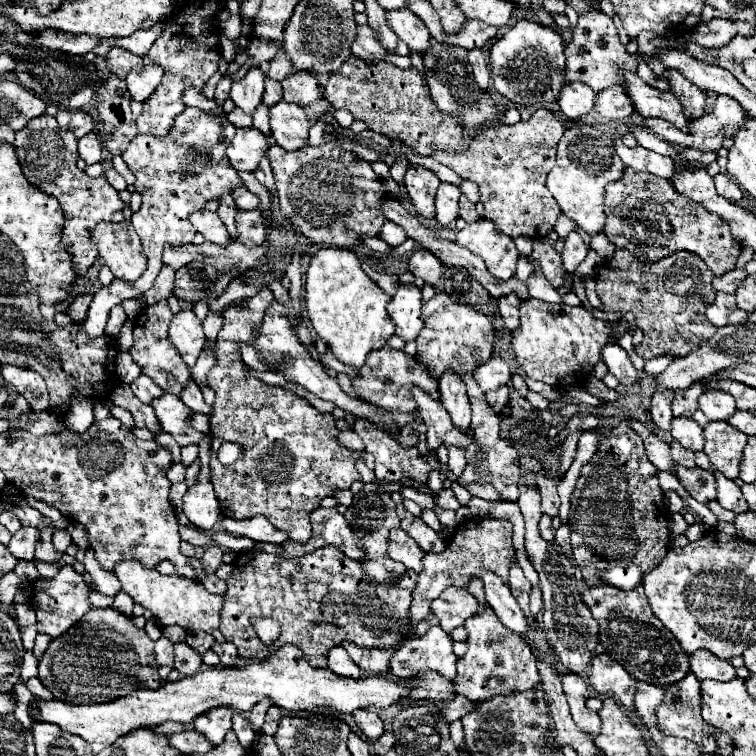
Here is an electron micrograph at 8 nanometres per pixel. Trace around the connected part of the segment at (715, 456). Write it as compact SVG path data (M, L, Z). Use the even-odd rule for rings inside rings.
M708 422L704 428L704 438L704 452L710 458L712 468L730 480L738 478L740 456L748 436L728 422Z

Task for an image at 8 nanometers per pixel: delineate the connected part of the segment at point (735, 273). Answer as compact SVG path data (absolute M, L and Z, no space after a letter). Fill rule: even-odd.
M734 268L734 270L726 272L724 276L714 276L714 278L712 278L712 286L714 286L716 292L734 292L736 286L738 286L746 276L748 276L748 274L746 274L744 268L740 268L740 270Z

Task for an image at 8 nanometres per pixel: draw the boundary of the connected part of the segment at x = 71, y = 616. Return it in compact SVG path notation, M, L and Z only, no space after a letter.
M62 566L60 572L50 578L50 580L42 580L38 578L38 584L40 588L34 592L32 596L32 604L36 608L36 628L38 632L44 632L52 638L68 632L88 610L90 610L90 604L88 604L88 584L84 582L82 574L78 574L72 566Z

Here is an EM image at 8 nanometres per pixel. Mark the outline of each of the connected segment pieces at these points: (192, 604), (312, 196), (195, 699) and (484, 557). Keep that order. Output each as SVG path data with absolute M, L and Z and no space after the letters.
M120 560L114 566L114 574L122 582L122 590L132 596L132 600L158 618L162 626L176 624L188 632L212 632L220 626L220 606L222 596L210 594L200 580L192 580L180 574L160 574L156 568L144 568L138 560Z
M326 128L324 138L320 146L306 146L300 152L284 152L278 144L272 144L268 148L268 160L272 164L272 172L276 178L276 190L280 200L280 210L286 218L292 218L292 222L300 228L300 232L310 238L314 244L328 244L328 246L358 246L362 244L362 238L366 236L380 236L380 228L386 222L386 216L382 212L382 198L388 194L384 192L384 182L380 176L374 174L370 162L360 160L354 152L344 150L340 146L340 140L336 134Z
M284 644L276 652L272 652L268 658L260 662L252 662L246 666L218 666L208 668L204 672L198 672L196 676L186 676L178 682L166 682L158 690L144 690L140 688L132 696L124 696L120 700L112 700L106 704L64 704L60 700L50 702L38 702L34 700L32 706L40 710L40 718L58 724L62 730L82 736L86 742L92 745L93 754L103 750L114 740L118 740L124 734L130 734L138 728L150 728L158 726L166 720L174 722L192 722L198 714L208 712L216 706L232 706L236 710L250 710L256 702L260 702L264 696L270 696L276 706L282 706L286 710L310 710L314 706L330 706L340 712L354 712L358 708L386 708L398 698L406 696L412 700L446 700L452 698L452 682L444 680L436 672L420 672L416 682L410 684L398 684L388 678L344 678L334 674L332 670L320 670L312 668L298 646Z
M468 520L458 524L454 536L448 540L448 546L442 554L426 554L422 558L424 570L418 574L418 584L412 592L412 606L408 610L410 618L410 630L418 626L428 614L430 614L430 602L442 594L444 588L452 584L466 586L472 576L480 576L484 568L492 568L504 582L508 582L508 568L516 560L514 548L512 548L512 524L508 520Z

